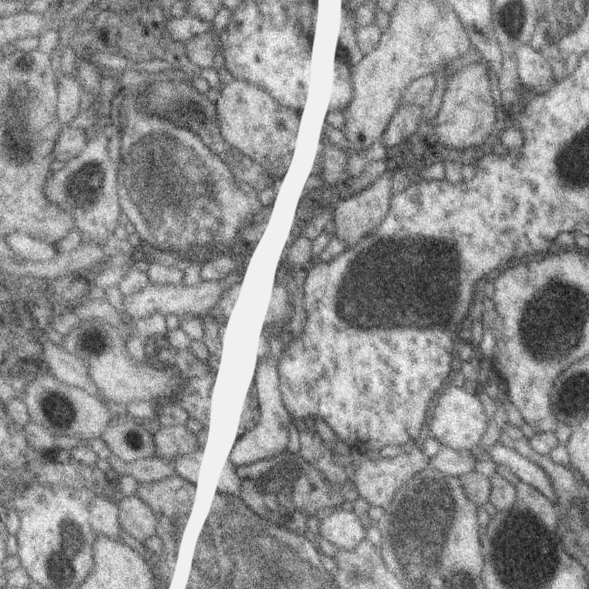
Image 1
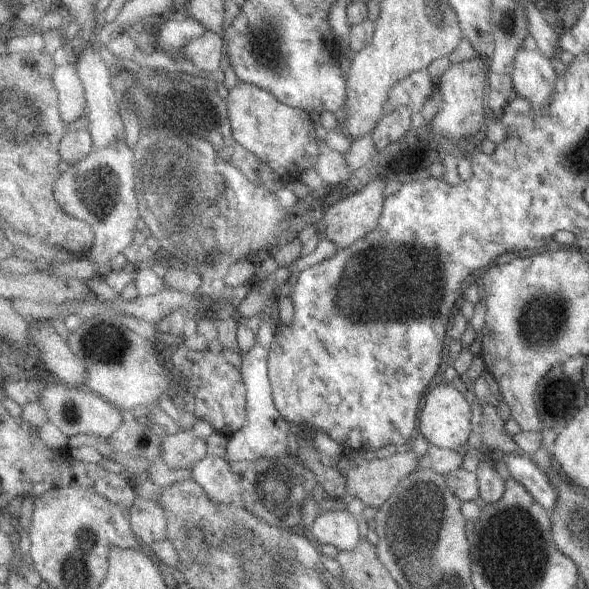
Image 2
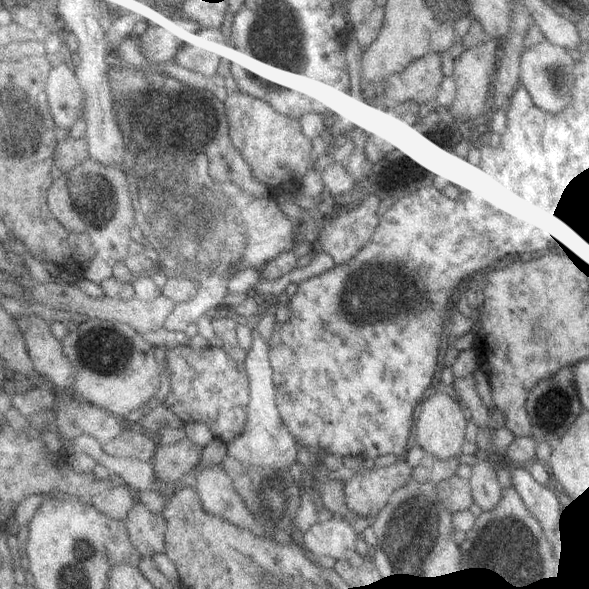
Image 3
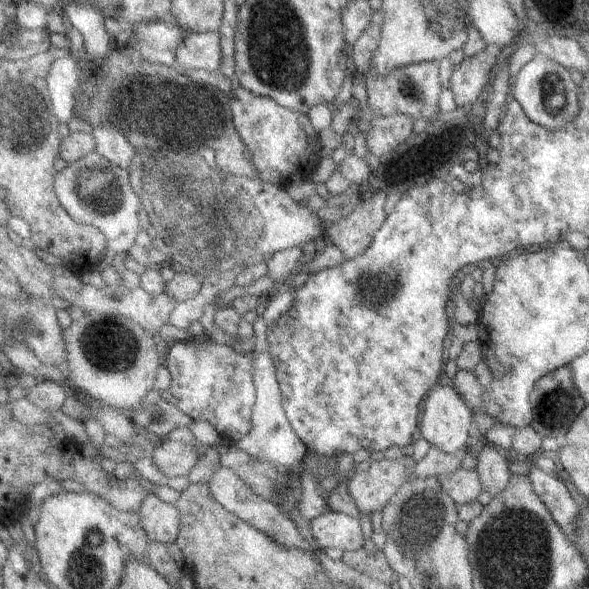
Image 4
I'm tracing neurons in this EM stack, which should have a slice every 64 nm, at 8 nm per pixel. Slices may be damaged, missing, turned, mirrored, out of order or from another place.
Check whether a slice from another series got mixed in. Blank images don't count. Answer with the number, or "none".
none

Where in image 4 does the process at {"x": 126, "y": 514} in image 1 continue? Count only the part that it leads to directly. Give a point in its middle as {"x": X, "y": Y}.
{"x": 160, "y": 521}

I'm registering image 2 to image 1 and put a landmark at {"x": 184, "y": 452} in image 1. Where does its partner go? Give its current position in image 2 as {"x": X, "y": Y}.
{"x": 195, "y": 454}

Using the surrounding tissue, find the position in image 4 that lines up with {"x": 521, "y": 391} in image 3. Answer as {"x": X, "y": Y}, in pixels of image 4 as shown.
{"x": 525, "y": 385}

